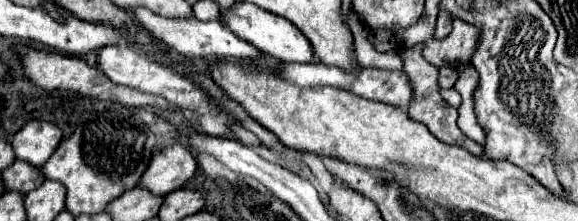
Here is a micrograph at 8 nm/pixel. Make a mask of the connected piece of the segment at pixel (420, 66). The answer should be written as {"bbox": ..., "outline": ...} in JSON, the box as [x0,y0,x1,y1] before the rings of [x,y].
{"bbox":[400,44,480,156],"outline":[[[424,44],[412,46],[412,48],[400,48],[400,56],[404,62],[404,72],[406,76],[410,76],[410,84],[414,84],[414,100],[410,102],[408,108],[408,116],[416,122],[422,122],[424,126],[428,126],[428,130],[442,142],[452,144],[452,146],[462,146],[468,152],[472,152],[474,156],[480,156],[480,144],[470,140],[468,136],[462,136],[456,120],[458,120],[458,110],[454,106],[450,106],[448,102],[444,102],[444,98],[440,96],[440,82],[438,82],[438,66],[432,66],[424,56],[422,56],[422,48]]]}

